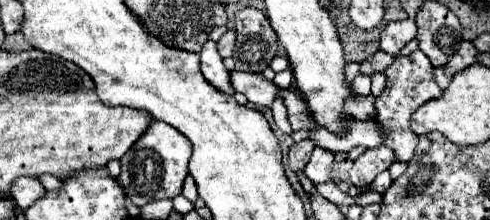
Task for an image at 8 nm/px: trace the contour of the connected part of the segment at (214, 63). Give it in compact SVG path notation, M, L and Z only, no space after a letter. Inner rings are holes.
M207 40L203 50L201 50L201 72L205 76L205 80L215 86L219 92L233 96L233 86L231 86L231 74L227 72L227 68L223 66L223 60L217 52L217 44Z

